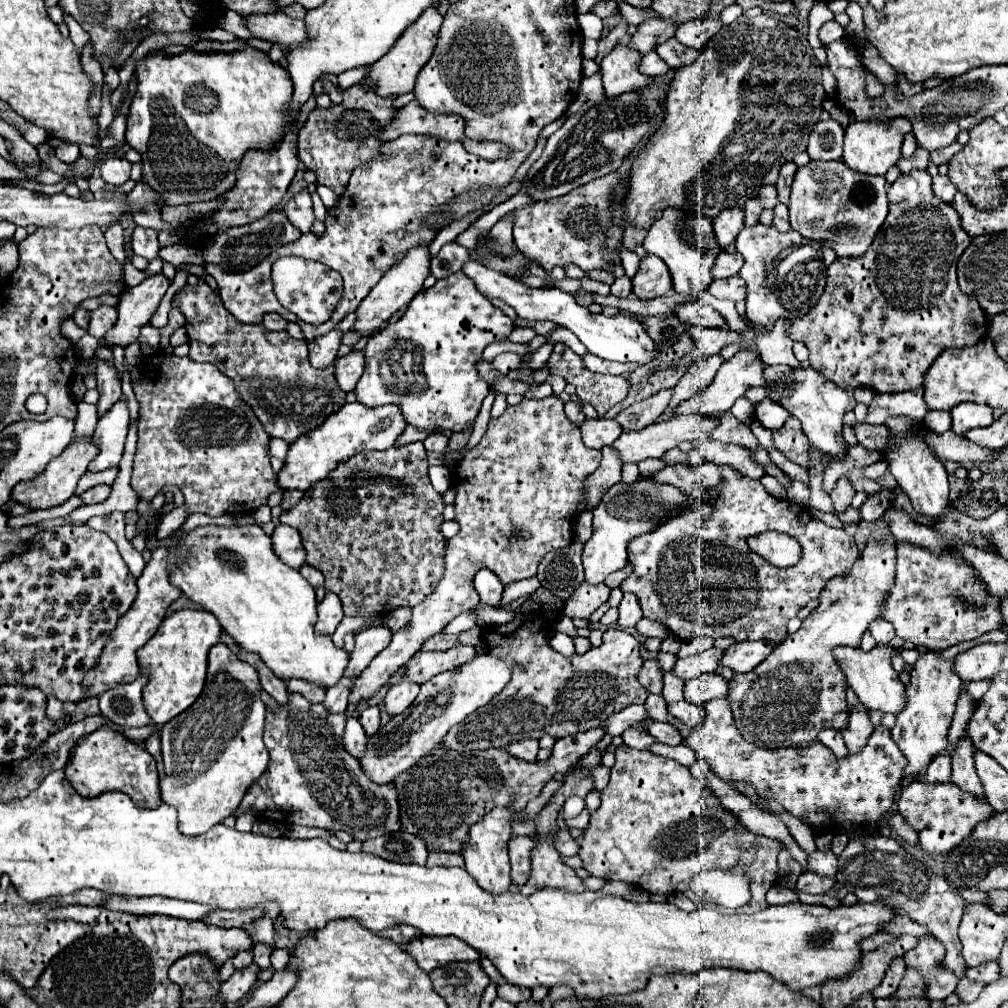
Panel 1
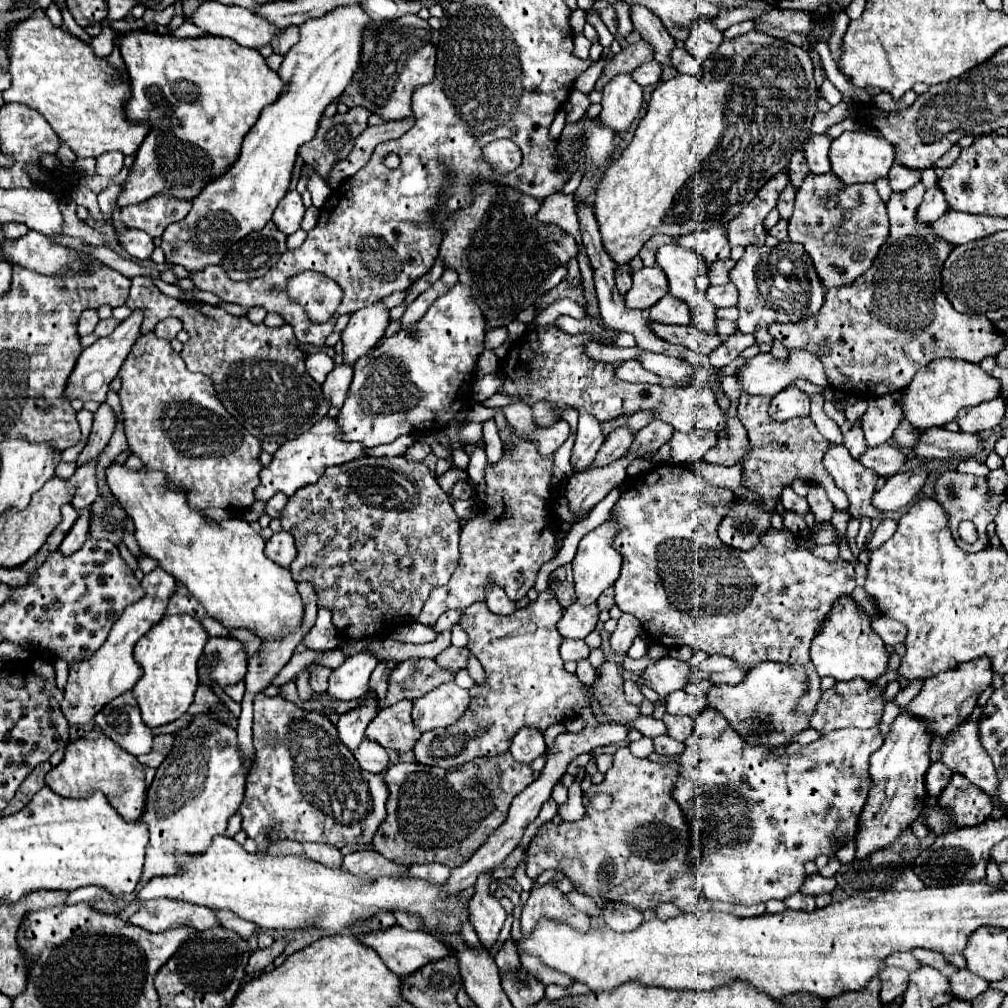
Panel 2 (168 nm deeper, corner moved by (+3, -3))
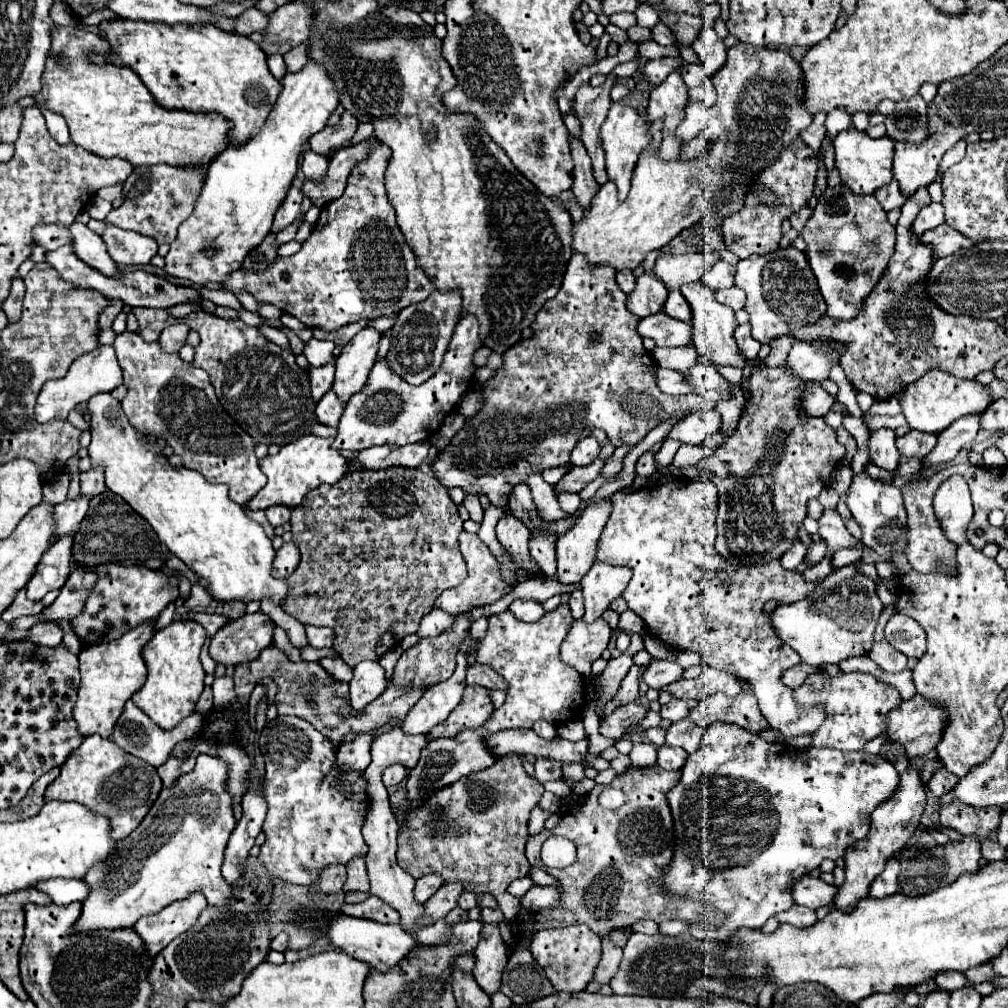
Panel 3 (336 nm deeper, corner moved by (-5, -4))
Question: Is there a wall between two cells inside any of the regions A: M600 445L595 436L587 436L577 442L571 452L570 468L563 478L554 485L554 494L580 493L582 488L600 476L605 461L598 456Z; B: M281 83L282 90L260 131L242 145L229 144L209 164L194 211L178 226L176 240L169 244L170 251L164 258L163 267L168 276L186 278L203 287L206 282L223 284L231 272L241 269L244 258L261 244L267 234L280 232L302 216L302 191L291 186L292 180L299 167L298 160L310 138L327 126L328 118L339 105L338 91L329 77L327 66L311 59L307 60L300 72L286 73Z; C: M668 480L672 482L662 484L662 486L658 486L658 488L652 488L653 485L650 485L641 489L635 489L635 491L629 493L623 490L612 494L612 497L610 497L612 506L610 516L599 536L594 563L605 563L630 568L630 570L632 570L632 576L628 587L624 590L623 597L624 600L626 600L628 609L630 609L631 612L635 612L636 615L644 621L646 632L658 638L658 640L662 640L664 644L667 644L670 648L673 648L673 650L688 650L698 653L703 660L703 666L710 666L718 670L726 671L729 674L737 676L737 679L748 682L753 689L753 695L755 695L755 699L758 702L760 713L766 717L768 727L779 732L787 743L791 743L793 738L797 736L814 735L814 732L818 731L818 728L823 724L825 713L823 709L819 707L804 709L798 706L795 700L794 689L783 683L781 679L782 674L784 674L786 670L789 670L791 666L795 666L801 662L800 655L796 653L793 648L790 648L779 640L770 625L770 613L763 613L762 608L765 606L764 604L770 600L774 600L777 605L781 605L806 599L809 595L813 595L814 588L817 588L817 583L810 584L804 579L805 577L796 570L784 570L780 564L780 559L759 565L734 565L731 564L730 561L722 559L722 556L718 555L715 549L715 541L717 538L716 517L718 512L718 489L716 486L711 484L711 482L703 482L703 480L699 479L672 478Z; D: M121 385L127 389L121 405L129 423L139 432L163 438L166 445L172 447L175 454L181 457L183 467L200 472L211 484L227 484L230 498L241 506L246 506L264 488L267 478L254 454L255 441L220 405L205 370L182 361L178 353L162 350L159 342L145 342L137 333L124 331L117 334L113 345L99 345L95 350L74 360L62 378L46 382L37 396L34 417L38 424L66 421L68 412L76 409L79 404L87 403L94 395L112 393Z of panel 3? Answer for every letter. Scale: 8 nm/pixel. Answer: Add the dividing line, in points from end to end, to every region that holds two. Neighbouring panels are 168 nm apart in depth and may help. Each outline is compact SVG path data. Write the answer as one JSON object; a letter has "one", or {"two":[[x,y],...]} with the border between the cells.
{"A":{"two":[[597,457],[585,465],[570,466]]},"B":{"two":[[291,186],[273,214],[270,226],[271,231]]},"C":"one","D":{"two":[[113,345],[114,353],[121,368],[123,384]]}}

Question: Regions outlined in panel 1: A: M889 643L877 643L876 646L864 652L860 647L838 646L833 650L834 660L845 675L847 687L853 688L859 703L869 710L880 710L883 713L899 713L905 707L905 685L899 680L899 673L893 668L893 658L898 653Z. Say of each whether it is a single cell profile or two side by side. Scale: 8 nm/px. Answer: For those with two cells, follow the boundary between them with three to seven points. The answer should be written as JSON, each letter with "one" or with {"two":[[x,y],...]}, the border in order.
{"A":"one"}

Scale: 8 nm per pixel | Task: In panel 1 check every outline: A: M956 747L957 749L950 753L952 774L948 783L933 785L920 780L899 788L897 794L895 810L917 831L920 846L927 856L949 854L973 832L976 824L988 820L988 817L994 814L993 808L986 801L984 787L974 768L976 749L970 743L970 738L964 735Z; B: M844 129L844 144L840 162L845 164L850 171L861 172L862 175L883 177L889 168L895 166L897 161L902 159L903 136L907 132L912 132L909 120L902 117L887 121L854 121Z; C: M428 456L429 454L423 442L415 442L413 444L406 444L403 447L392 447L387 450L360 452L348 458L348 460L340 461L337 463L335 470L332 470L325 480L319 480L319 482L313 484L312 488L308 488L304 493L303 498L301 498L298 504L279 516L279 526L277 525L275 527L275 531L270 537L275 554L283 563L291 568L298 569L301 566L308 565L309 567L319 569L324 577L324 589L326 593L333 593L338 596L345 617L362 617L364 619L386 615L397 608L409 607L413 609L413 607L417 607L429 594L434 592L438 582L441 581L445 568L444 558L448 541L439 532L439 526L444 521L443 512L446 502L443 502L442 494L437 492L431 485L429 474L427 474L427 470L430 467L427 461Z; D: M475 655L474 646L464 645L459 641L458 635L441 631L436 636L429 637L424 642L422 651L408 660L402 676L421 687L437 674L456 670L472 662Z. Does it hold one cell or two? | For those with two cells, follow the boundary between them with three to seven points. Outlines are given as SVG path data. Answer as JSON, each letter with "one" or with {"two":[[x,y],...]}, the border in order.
{"A":{"two":[[950,781],[978,800],[985,801]]},"B":"one","C":{"two":[[280,523],[290,525],[300,536],[305,553],[305,564]]},"D":{"two":[[461,642],[448,650],[422,651]]}}

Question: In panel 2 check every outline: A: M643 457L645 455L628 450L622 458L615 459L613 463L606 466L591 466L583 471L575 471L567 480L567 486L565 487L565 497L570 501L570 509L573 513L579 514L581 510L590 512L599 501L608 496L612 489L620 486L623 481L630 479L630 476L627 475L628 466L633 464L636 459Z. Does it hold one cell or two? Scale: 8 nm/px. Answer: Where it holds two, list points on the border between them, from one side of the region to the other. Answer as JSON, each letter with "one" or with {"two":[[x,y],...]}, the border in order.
{"A":"one"}

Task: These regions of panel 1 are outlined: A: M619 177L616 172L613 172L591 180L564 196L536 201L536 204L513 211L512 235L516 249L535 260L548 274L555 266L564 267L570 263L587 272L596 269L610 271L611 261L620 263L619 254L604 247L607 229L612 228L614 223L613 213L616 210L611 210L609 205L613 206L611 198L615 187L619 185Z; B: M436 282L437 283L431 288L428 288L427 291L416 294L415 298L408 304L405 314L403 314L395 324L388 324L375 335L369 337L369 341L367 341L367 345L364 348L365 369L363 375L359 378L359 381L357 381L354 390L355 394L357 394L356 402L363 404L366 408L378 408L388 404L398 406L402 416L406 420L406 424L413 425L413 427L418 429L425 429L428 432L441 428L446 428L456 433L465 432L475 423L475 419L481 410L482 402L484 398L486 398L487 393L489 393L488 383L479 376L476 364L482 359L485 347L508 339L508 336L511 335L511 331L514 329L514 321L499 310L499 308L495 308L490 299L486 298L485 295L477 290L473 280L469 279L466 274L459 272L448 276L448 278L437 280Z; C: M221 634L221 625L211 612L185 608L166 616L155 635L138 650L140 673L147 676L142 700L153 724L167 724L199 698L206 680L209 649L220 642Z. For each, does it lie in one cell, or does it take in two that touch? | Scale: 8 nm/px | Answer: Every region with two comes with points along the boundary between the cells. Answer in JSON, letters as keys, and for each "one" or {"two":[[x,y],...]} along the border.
{"A":"one","B":"one","C":"one"}

